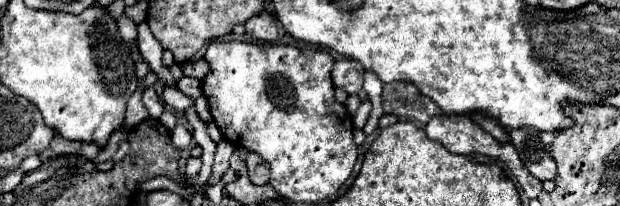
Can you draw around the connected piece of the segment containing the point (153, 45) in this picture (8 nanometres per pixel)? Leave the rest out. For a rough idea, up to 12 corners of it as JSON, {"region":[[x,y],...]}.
{"region":[[146,22],[138,26],[138,48],[166,86],[176,80],[162,66],[162,46]]}

